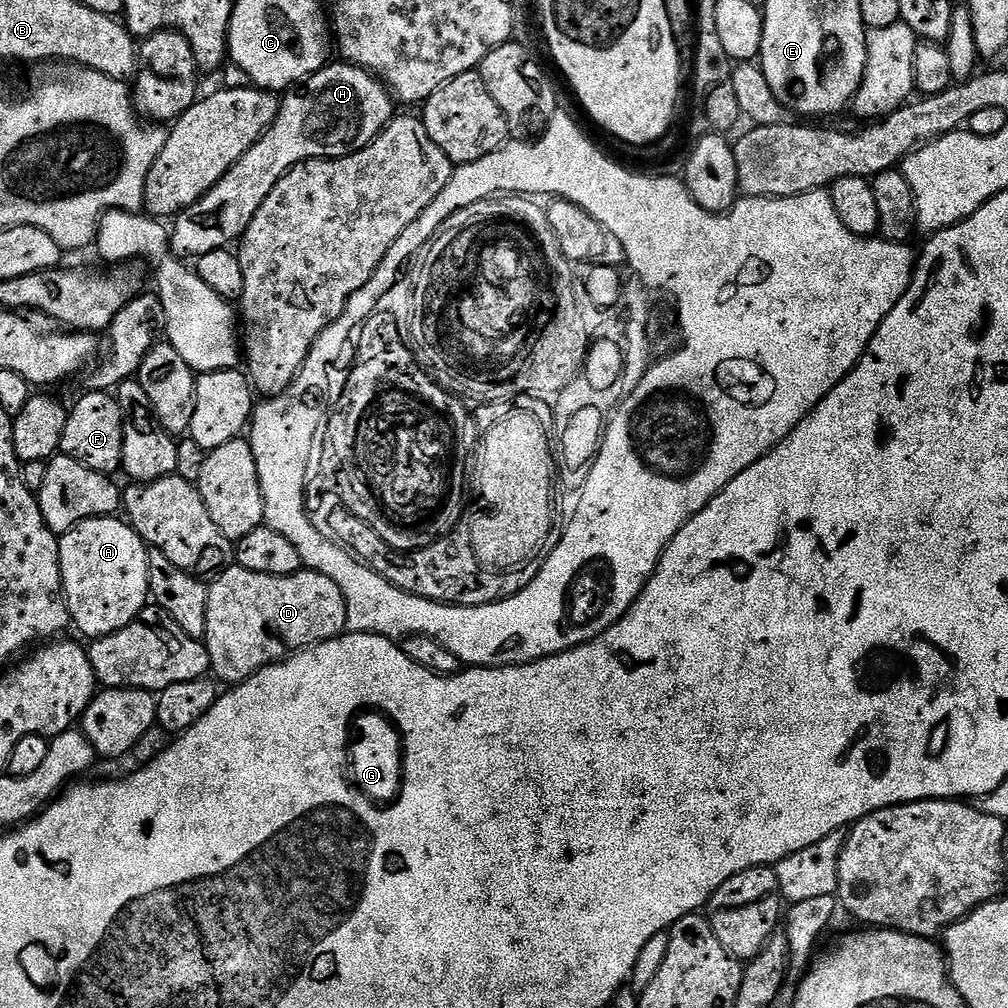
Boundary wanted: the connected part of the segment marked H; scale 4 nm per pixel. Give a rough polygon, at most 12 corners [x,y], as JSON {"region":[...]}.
{"region":[[329,63],[170,228],[177,256],[235,245],[289,168],[361,152],[394,116]]}

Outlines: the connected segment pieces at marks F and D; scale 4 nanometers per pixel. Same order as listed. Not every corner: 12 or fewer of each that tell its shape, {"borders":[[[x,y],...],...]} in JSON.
{"borders":[[[111,391],[71,405],[60,452],[111,477],[122,410]],[[233,566],[208,584],[215,679],[235,686],[344,635],[321,572]]]}

